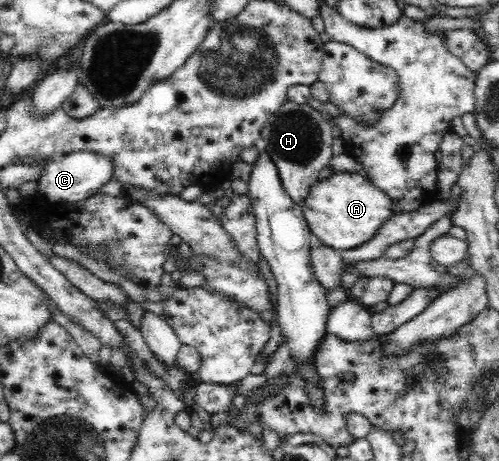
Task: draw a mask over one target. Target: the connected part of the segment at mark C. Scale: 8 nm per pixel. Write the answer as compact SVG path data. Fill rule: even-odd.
M80 151L68 153L60 159L47 161L37 161L23 157L16 164L36 167L41 162L40 176L38 177L39 188L37 194L44 201L54 201L54 203L75 203L91 197L101 191L102 187L113 179L113 160L107 156L92 151Z

